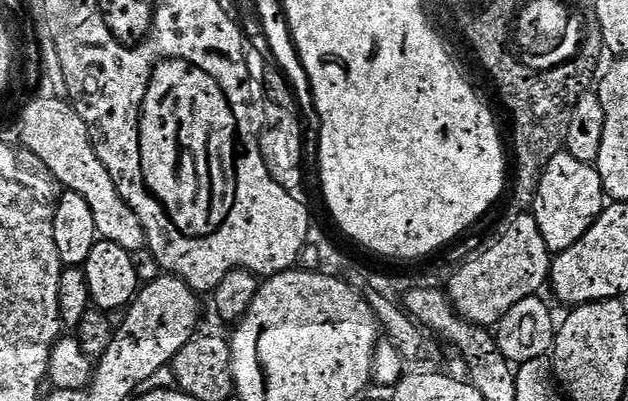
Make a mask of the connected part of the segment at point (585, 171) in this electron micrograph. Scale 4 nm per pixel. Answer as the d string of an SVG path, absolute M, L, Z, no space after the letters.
M560 152L552 156L545 168L531 213L533 219L539 224L539 232L543 232L543 240L549 251L560 252L571 248L571 244L578 242L589 231L606 205L607 195L601 183L601 173L597 171L596 165L575 160L575 156L571 156L568 152Z

